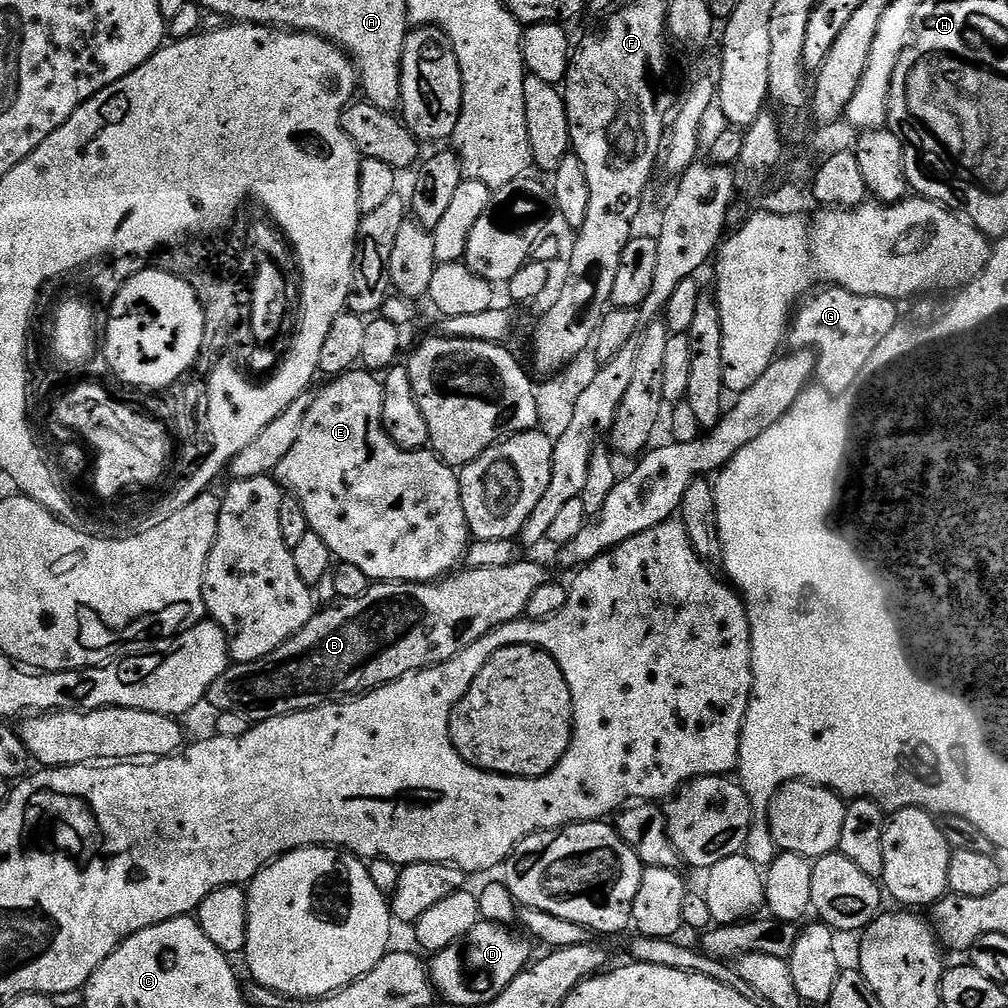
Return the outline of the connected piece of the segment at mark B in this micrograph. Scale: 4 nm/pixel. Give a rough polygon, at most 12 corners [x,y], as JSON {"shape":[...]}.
{"shape":[[520,558],[373,583],[210,686],[288,716],[454,658],[521,619]]}

